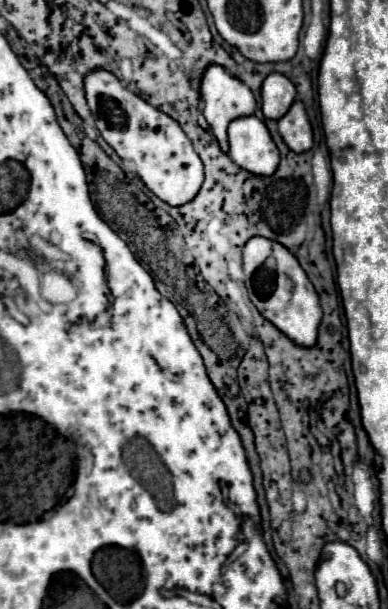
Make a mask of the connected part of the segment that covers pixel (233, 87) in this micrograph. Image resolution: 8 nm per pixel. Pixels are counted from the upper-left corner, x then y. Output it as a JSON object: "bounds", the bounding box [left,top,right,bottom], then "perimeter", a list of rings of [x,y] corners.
{"bounds":[200,64,256,152],"perimeter":[[[210,64],[206,70],[204,70],[204,76],[202,76],[202,82],[200,82],[200,96],[202,96],[202,102],[204,102],[204,116],[214,132],[214,136],[218,138],[220,142],[220,148],[224,152],[228,152],[228,138],[226,138],[226,128],[228,124],[234,120],[234,118],[240,118],[240,116],[250,116],[254,114],[254,108],[256,108],[256,100],[254,100],[254,94],[252,90],[242,82],[238,80],[236,76],[232,76],[230,72],[226,72],[226,68],[218,66],[218,64]]]}

